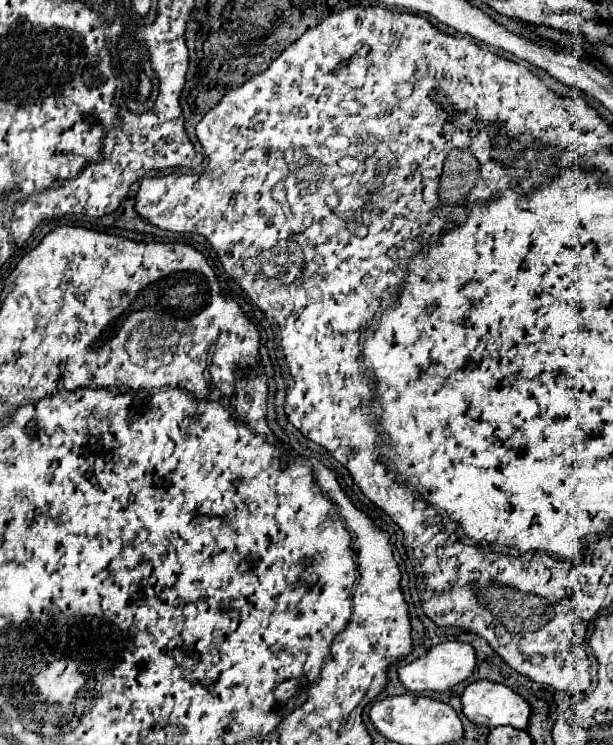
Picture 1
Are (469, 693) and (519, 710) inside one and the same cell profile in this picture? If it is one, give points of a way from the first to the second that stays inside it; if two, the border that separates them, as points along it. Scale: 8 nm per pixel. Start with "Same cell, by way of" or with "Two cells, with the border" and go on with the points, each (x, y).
Same cell, by way of (494, 705)

